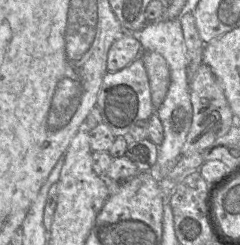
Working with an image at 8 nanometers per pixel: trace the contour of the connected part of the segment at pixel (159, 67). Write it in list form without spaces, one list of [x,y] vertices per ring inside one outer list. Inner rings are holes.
[[[143,50],[138,58],[142,60],[146,69],[152,104],[157,110],[168,92],[170,84],[169,66],[165,58],[157,52]]]

